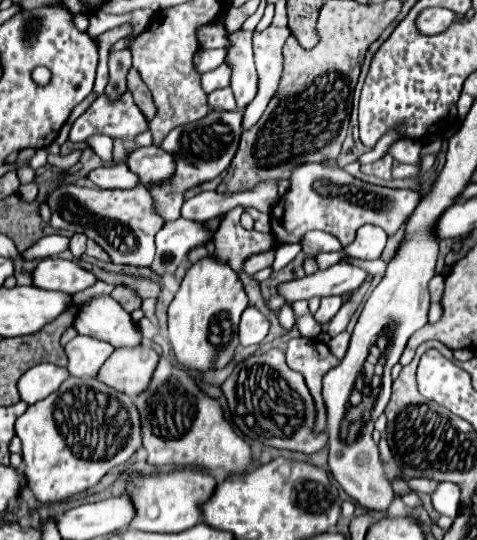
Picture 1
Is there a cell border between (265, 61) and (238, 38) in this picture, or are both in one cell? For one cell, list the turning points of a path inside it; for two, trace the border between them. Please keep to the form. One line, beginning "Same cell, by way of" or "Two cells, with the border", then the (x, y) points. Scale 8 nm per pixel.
Two cells, with the border (243, 112), (252, 103), (252, 100), (254, 100), (256, 94), (258, 93), (259, 78), (257, 68), (255, 65), (255, 60), (253, 59), (253, 31)

